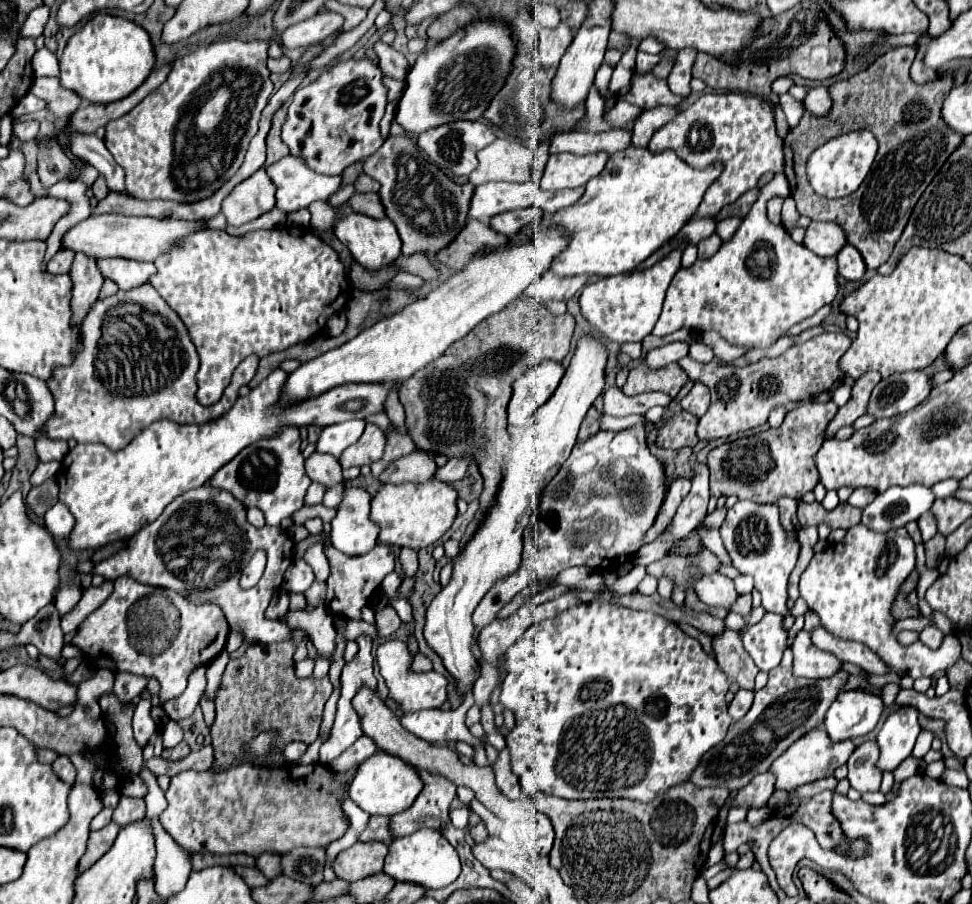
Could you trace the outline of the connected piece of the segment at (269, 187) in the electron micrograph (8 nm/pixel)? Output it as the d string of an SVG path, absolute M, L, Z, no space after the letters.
M265 168L237 184L237 188L223 200L221 208L229 226L241 226L269 212L275 206L275 190L277 188L273 188L273 180L269 180Z

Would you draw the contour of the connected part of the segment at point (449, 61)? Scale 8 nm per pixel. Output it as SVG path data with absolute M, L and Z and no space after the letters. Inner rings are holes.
M475 20L461 32L439 40L433 48L423 50L409 70L395 120L413 136L455 120L479 120L513 70L513 52L509 28L497 20Z

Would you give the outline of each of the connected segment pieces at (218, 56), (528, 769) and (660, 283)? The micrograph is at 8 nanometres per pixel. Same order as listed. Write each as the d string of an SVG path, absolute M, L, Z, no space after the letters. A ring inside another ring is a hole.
M271 38L267 40L257 40L257 42L241 42L241 40L223 40L223 42L213 42L209 46L201 46L197 48L195 52L179 58L167 80L157 88L153 90L149 96L145 96L131 112L127 112L125 116L109 122L105 126L105 146L107 150L113 154L115 162L119 166L125 168L125 188L127 192L133 196L133 198L139 198L139 200L155 200L155 198L161 198L161 200L175 200L175 202L197 202L197 200L205 200L209 196L213 196L213 192L217 192L217 188L221 188L235 172L237 168L241 168L243 160L245 160L245 152L249 148L249 140L257 134L257 122L259 122L259 116L269 100L269 96L273 94L273 82L269 78L269 70L267 70L267 50L269 50L269 42L273 42Z
M589 602L565 610L563 614L533 624L505 654L507 676L501 684L501 704L515 714L515 728L505 738L507 748L511 750L511 768L519 778L521 790L525 796L535 796L535 792L567 798L567 800L587 800L587 798L629 798L639 802L649 802L657 794L663 794L673 784L683 784L689 780L689 774L701 760L701 756L719 744L729 726L731 716L727 712L725 694L729 690L727 676L719 670L717 662L703 650L699 640L685 634L675 622L643 610L631 610L621 604L599 604Z
M669 240L667 244L673 244L675 248L669 250L661 260L657 260L651 268L645 270L633 270L617 276L601 278L593 284L587 284L579 296L581 314L593 328L593 332L603 340L621 340L623 342L641 342L647 334L651 334L651 328L657 322L657 316L661 312L661 304L665 298L665 290L673 278L673 274L681 266L681 254L685 250L685 240Z

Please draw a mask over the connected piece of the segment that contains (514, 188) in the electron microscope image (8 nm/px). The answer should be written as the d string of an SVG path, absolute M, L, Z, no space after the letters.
M489 182L475 186L473 202L469 206L469 218L477 218L483 224L507 210L527 208L529 206L529 182L513 184L513 182Z

